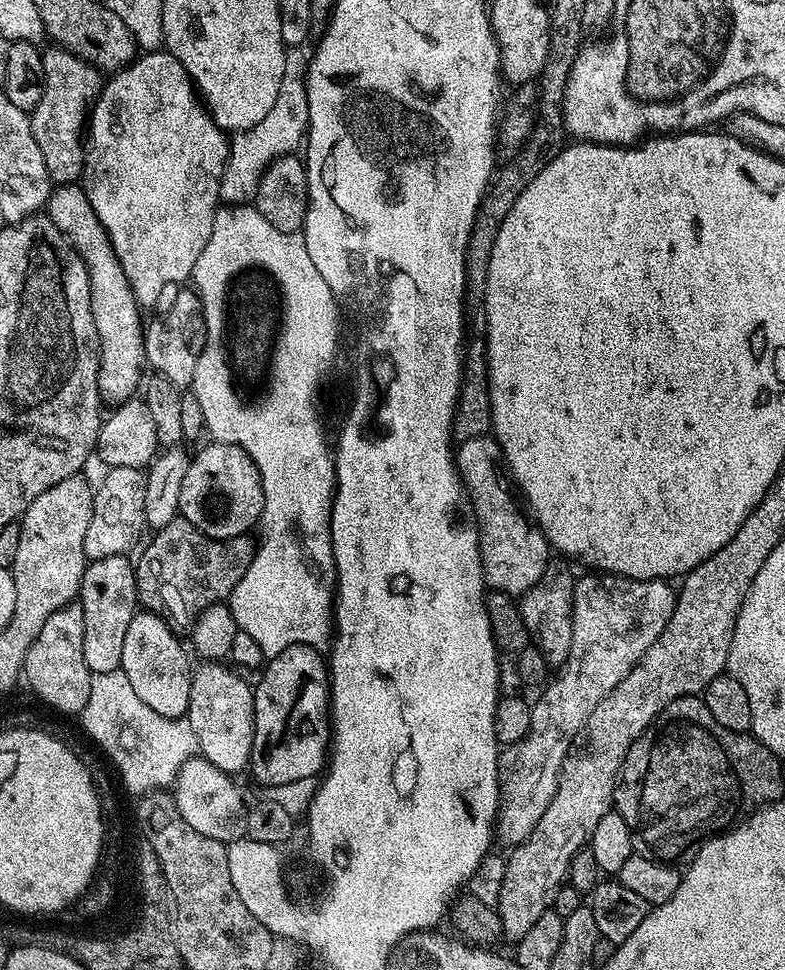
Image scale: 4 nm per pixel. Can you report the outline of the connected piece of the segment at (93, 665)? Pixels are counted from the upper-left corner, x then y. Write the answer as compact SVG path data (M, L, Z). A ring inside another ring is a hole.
M127 555L111 556L88 560L84 566L78 602L82 606L82 654L86 654L86 666L93 674L121 671L122 642L126 638L126 630L138 611L136 598L136 570L133 561Z

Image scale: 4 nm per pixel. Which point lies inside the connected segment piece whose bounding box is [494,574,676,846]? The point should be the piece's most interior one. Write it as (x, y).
(615, 619)

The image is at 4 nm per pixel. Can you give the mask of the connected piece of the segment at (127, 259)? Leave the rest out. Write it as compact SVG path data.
M167 50L144 52L137 55L131 64L127 64L118 72L111 73L103 88L100 89L100 94L90 113L90 135L86 140L82 187L86 198L90 198L90 204L94 206L94 212L98 214L98 220L102 222L114 246L118 262L122 262L122 270L126 270L126 278L141 306L158 303L160 295L171 284L180 284L183 280L187 281L198 262L198 254L202 254L202 250L206 250L206 242L210 242L216 210L221 203L219 184L227 166L229 143L229 137L212 121L211 114L204 107L201 97L196 91L196 85L192 82L192 77L188 75L188 71L182 66L182 62L178 62L178 58L174 58L172 53Z

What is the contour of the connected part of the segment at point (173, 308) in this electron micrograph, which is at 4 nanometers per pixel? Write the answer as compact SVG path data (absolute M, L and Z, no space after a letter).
M180 292L173 298L168 313L153 328L147 329L144 337L144 355L147 363L151 367L153 364L156 367L155 371L166 377L175 388L191 389L194 370L204 349L207 333L204 307L200 304L199 292Z

